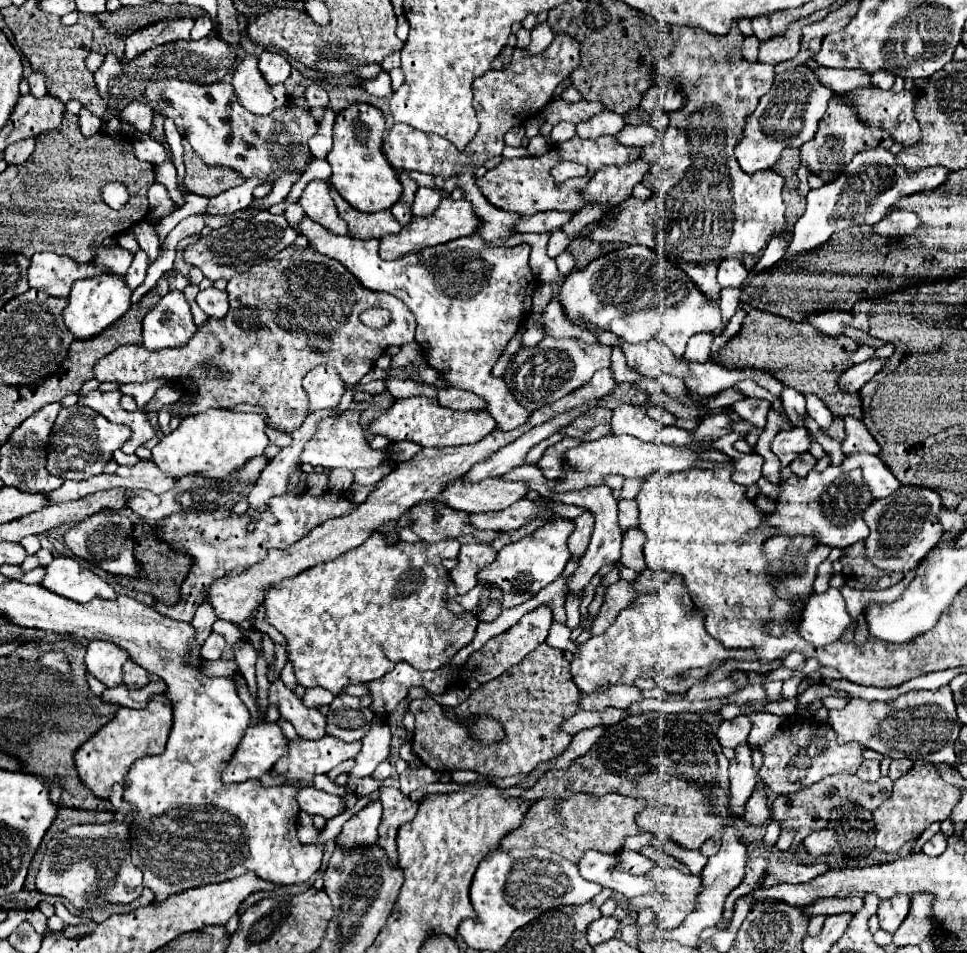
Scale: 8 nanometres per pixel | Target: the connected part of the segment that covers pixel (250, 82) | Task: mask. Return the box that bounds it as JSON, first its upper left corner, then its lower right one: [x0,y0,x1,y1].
[231,43,287,116]

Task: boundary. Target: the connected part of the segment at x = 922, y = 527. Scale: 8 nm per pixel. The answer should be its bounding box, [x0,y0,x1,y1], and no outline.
[863,486,943,572]

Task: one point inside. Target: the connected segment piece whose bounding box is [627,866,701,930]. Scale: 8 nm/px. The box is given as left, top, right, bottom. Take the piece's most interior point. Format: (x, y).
(675, 894)

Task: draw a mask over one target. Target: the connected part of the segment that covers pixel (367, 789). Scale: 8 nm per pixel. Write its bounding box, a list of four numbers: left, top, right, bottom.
[355,776,381,796]

